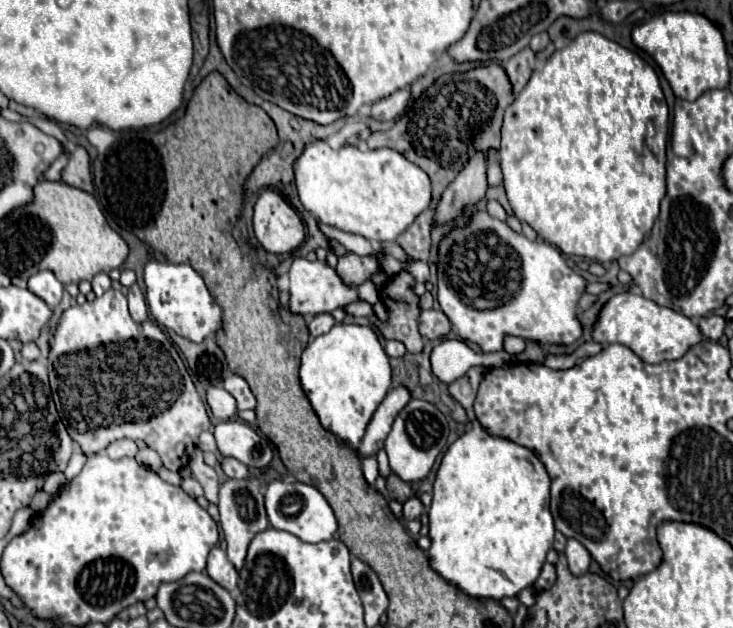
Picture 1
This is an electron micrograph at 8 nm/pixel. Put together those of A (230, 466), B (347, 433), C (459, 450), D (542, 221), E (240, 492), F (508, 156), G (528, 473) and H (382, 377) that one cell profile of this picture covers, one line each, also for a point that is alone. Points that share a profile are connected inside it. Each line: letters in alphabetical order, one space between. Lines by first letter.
A
B H
C G
D F
E

